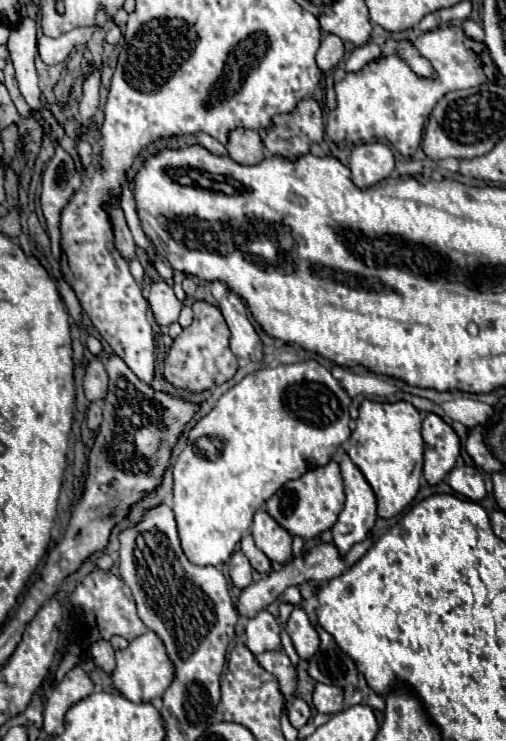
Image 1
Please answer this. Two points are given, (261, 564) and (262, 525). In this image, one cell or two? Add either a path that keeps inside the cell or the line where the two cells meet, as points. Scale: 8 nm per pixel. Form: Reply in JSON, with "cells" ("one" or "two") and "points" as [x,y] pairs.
{"cells":"two","points":[[249,532],[253,535],[257,548],[260,548],[265,553],[265,556],[269,558],[271,563]]}

